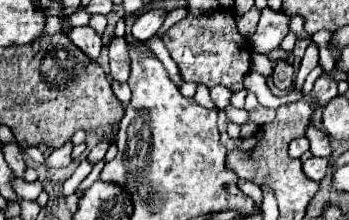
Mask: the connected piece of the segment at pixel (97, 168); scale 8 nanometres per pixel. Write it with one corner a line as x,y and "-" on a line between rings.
101,160
100,162
98,162
97,164
94,165
94,167
93,167
92,171
90,172
90,174
81,182
81,184
77,188
77,190
76,190
77,193
81,193
81,192
85,191
96,180
99,179
100,173
104,168
105,163
106,162
104,160

